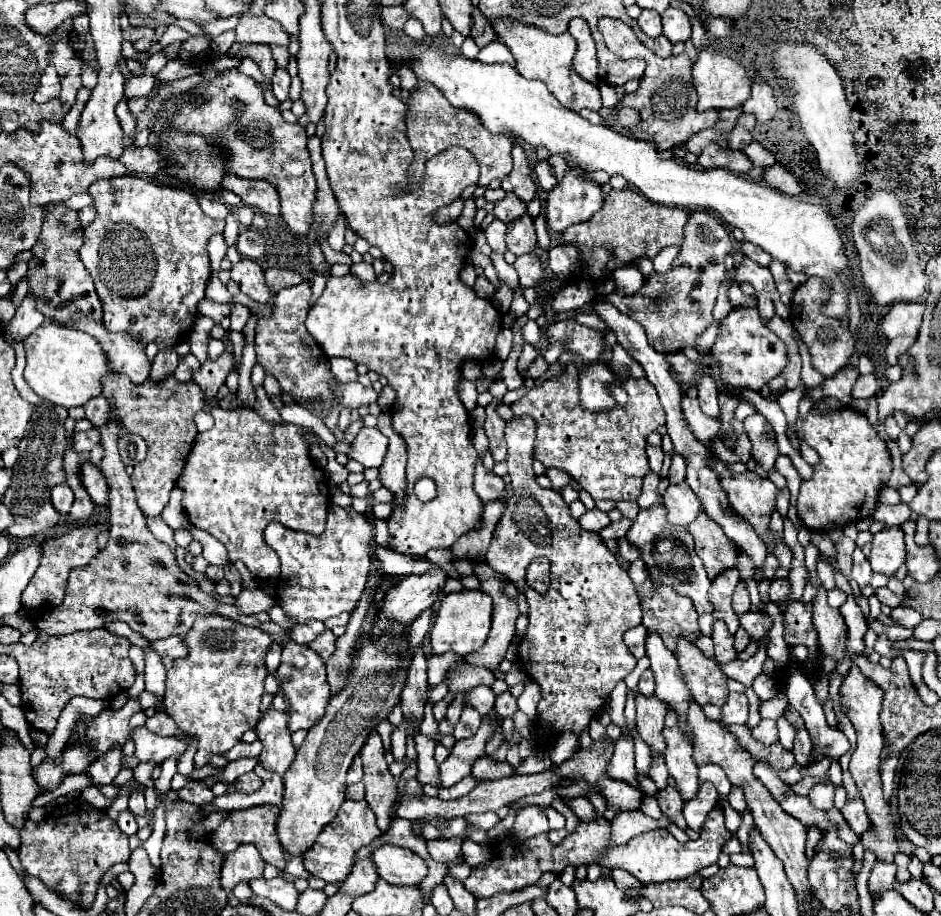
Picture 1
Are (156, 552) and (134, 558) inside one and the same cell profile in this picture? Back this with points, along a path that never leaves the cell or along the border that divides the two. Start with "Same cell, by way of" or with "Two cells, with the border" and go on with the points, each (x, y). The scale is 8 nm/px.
Same cell, by way of (145, 555)

